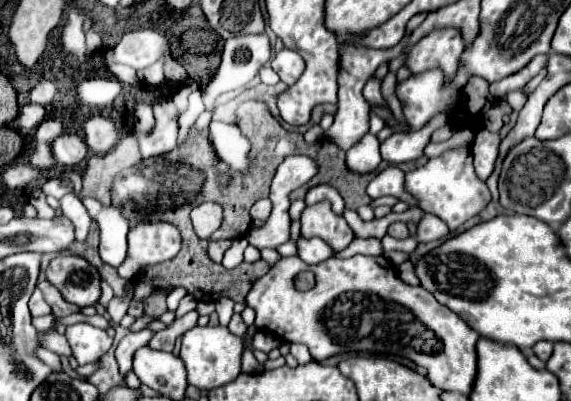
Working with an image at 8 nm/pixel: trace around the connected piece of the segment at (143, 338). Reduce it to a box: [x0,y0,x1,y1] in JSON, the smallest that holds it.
[116,329,154,375]

